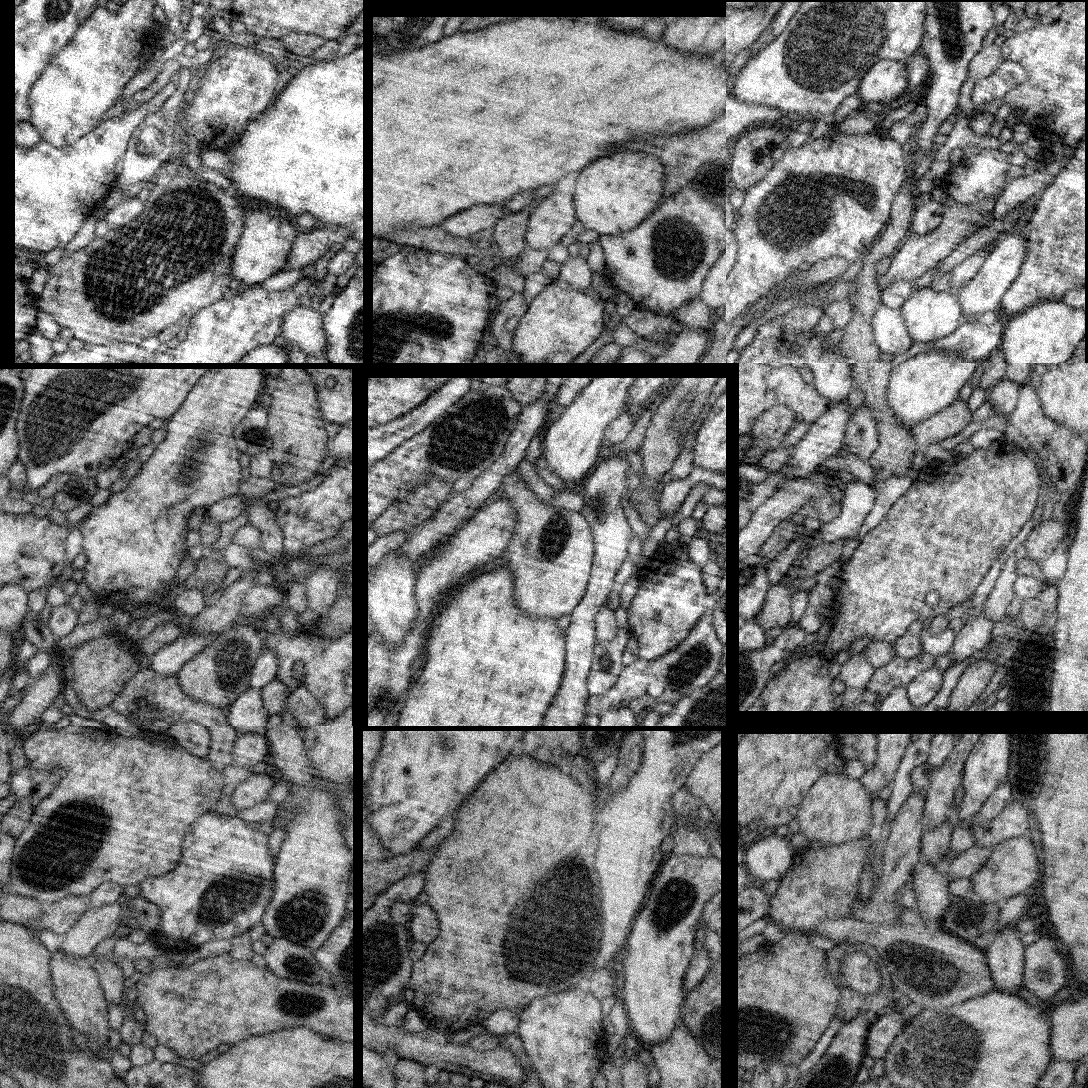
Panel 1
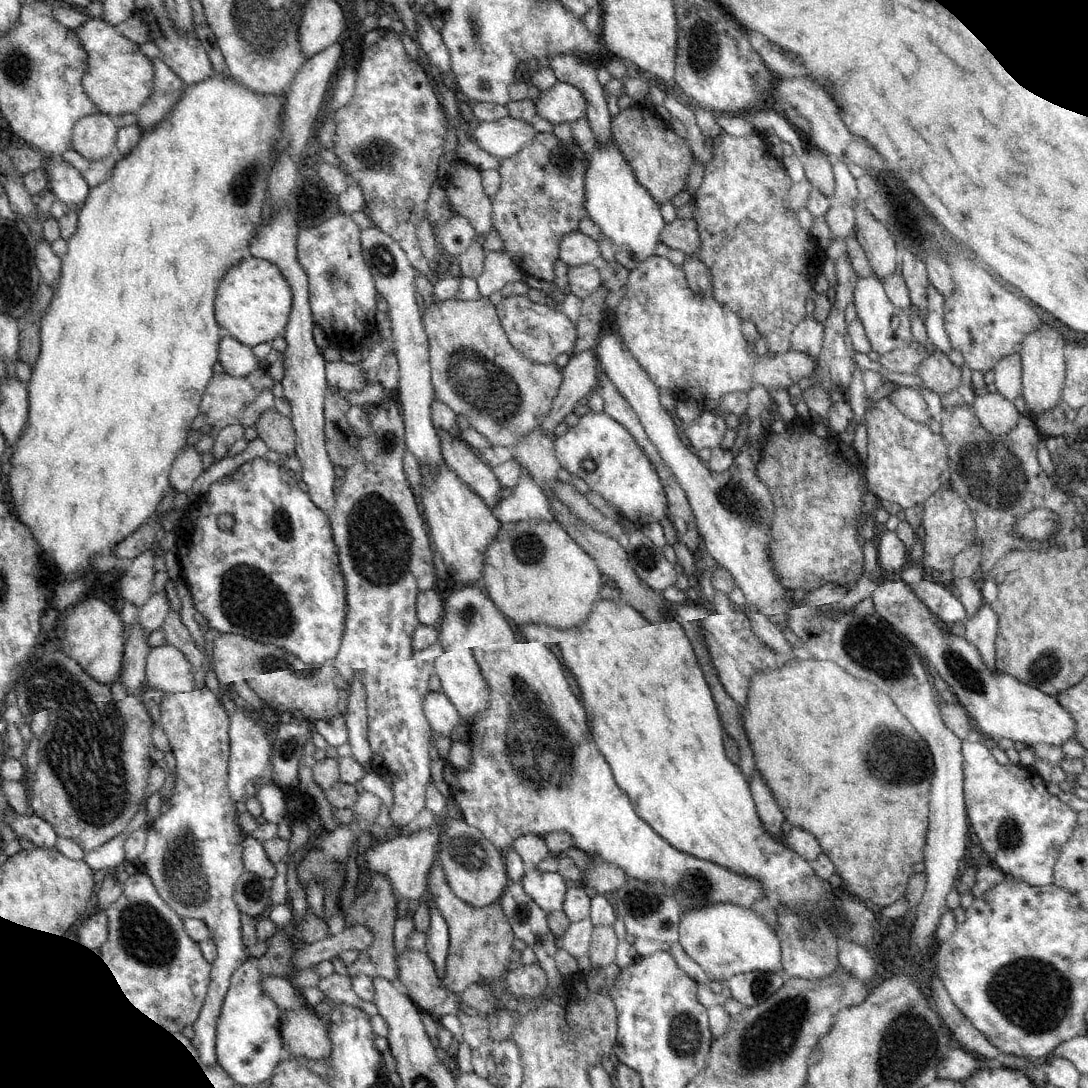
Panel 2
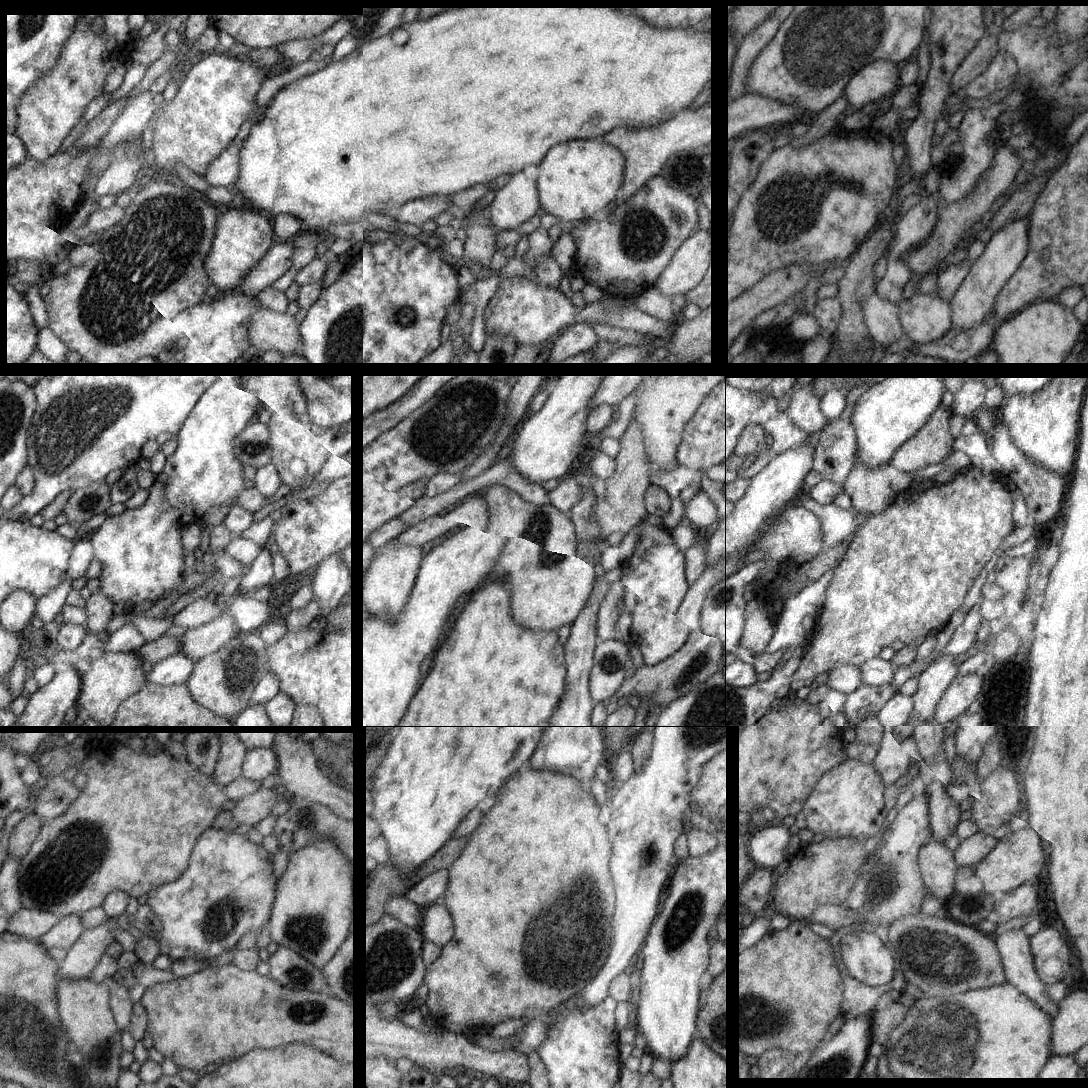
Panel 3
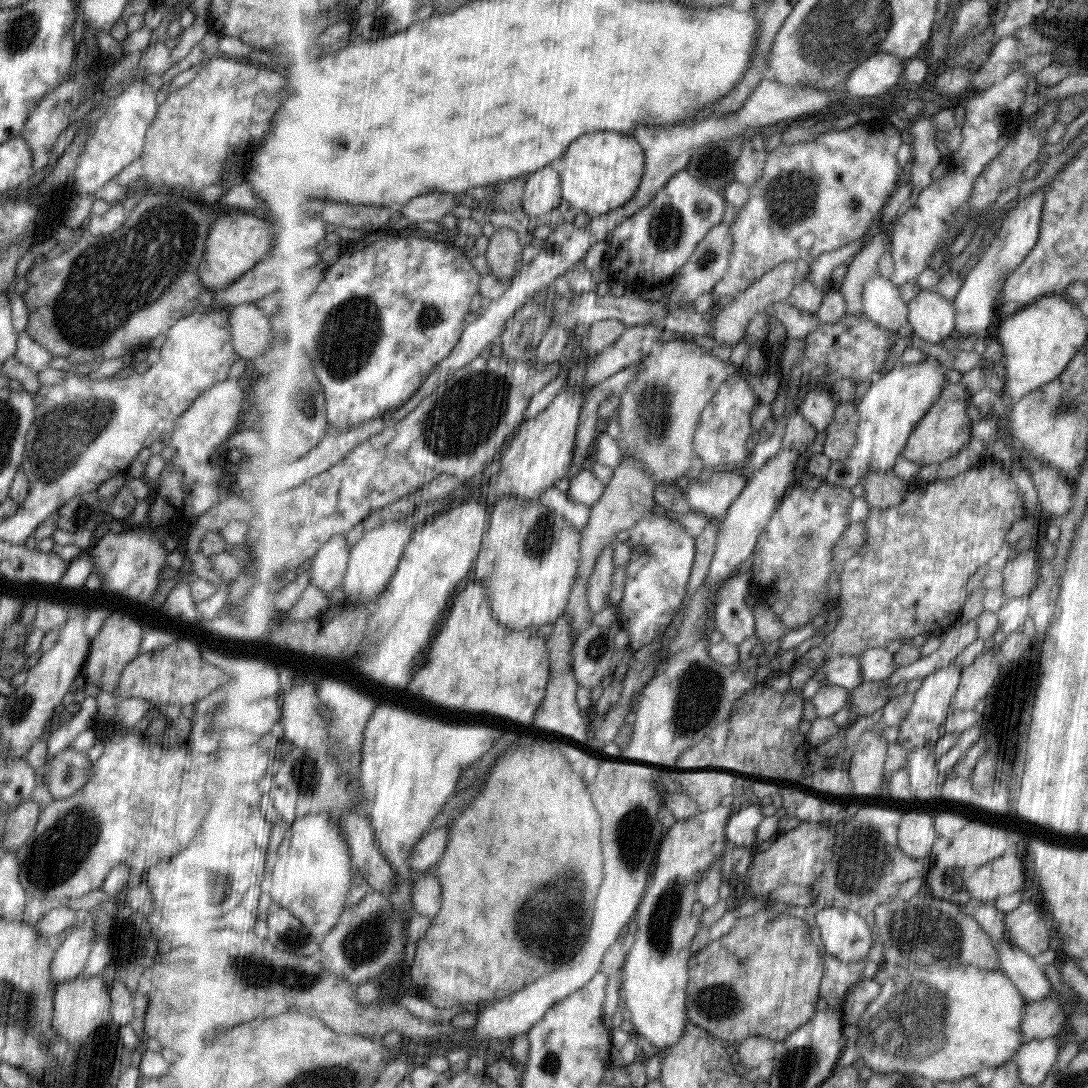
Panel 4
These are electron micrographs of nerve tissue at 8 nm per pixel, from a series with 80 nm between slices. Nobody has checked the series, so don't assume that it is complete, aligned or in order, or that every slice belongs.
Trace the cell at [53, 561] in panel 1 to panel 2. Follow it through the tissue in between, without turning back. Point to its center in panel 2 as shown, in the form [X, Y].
[249, 1044]

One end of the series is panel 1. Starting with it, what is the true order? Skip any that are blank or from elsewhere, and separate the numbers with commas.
1, 3, 4, 2

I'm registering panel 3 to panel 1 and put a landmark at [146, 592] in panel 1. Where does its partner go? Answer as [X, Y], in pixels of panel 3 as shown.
[155, 605]

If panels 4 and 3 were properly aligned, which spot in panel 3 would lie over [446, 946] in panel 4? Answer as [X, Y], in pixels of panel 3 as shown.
[456, 972]

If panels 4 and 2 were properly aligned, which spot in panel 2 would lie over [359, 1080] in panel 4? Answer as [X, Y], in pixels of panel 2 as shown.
[918, 998]

